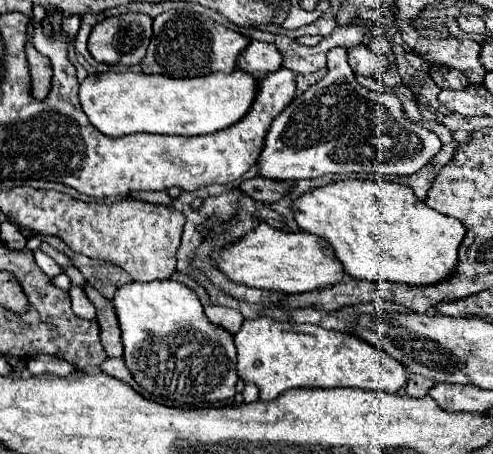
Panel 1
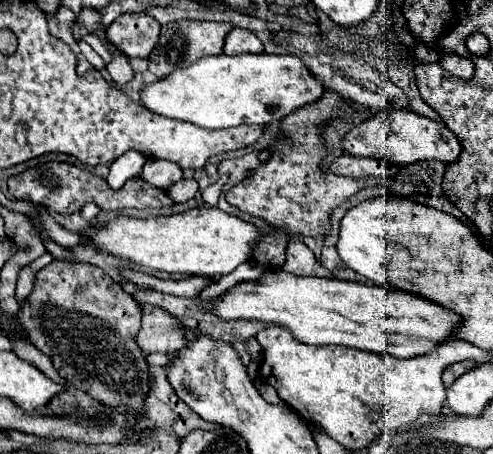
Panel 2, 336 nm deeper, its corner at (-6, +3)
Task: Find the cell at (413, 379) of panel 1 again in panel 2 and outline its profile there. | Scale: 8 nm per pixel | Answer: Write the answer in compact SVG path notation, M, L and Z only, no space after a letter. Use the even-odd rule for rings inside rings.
M461 361L461 363L453 363L443 371L443 385L449 387L457 377L461 377L463 373L467 373L475 363L473 361Z

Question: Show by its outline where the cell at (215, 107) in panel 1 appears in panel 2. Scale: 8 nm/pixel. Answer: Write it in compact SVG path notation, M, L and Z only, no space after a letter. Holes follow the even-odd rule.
M215 55L203 57L197 63L177 69L165 79L147 83L141 87L141 105L161 117L171 117L177 121L187 121L205 129L227 129L239 125L269 125L271 121L281 121L295 109L317 101L323 95L323 85L311 77L309 69L297 61L297 57L287 55Z

